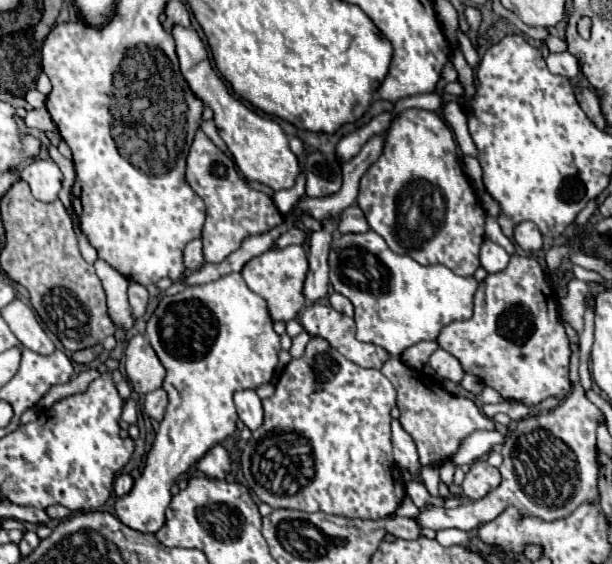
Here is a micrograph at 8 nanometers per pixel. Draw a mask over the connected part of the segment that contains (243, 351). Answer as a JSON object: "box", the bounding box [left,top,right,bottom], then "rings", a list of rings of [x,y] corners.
{"box":[116,274,280,534],"rings":[[[228,274],[216,282],[192,286],[174,296],[164,296],[146,322],[146,338],[166,368],[162,388],[168,394],[168,408],[156,432],[152,450],[148,452],[146,468],[136,480],[132,492],[116,502],[116,516],[138,532],[154,534],[164,526],[164,512],[172,500],[172,484],[210,448],[222,444],[234,434],[238,416],[232,394],[238,390],[256,390],[272,380],[280,354],[280,336],[274,332],[266,300],[252,292],[240,274]]]}

